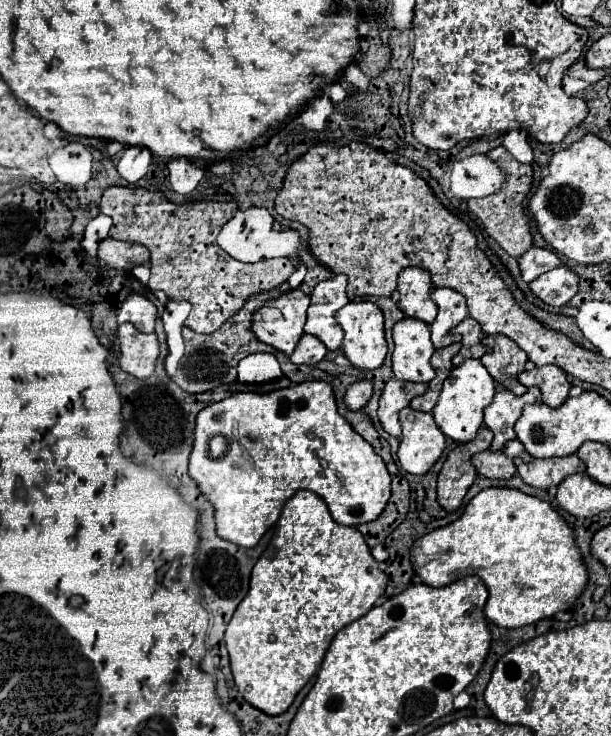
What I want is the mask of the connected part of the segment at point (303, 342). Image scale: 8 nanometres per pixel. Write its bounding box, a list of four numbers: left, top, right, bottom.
[290,335,326,363]

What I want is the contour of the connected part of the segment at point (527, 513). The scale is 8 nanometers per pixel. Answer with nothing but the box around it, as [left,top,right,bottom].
[410,489,588,627]

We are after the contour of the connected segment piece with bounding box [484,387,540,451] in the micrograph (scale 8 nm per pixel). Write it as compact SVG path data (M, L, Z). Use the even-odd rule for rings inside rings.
M530 387L522 397L516 397L514 393L502 389L494 395L492 403L484 409L484 425L492 429L494 441L490 445L492 451L498 451L504 447L506 441L514 439L514 423L520 419L522 407L526 403L534 403L540 397L540 389Z

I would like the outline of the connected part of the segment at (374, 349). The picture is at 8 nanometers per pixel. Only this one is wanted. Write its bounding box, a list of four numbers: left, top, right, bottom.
[336,301,386,369]

